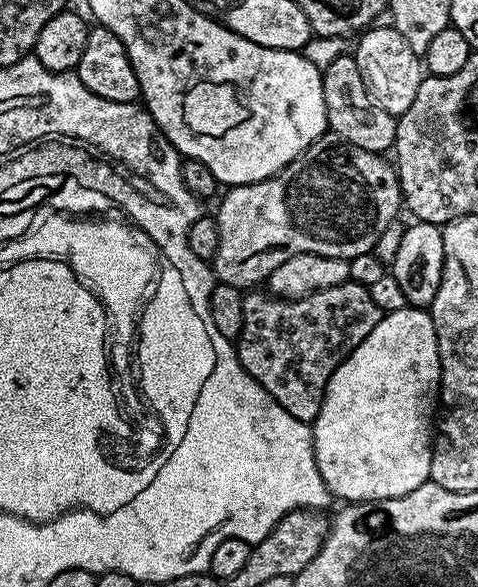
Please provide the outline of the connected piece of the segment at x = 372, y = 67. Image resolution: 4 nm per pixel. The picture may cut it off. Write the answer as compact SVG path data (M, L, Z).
M371 25L357 35L356 41L358 43L352 46L356 68L360 68L360 76L364 76L364 84L374 97L374 103L395 116L408 112L424 77L420 56L412 52L408 40L404 40L404 36L400 36L393 26Z

